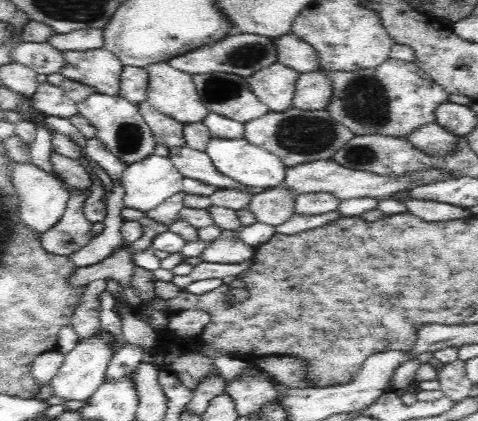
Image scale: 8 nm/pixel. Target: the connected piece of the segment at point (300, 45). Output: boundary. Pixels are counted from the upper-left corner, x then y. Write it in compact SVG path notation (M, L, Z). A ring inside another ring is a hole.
M286 33L274 37L273 41L278 63L302 74L321 69L315 48L300 40L295 34Z

